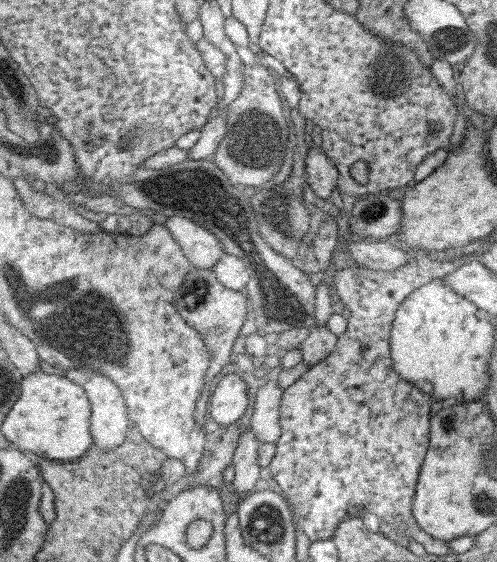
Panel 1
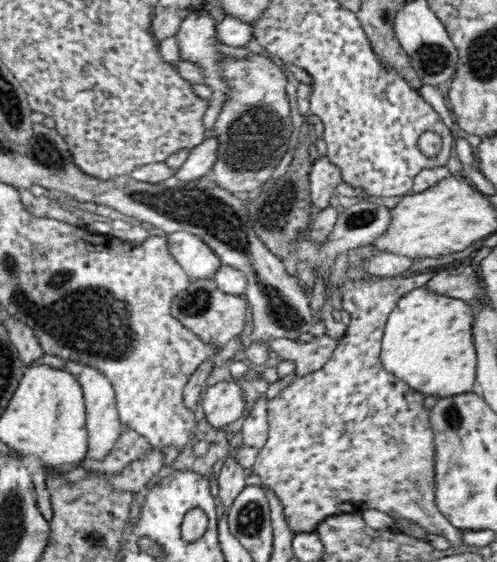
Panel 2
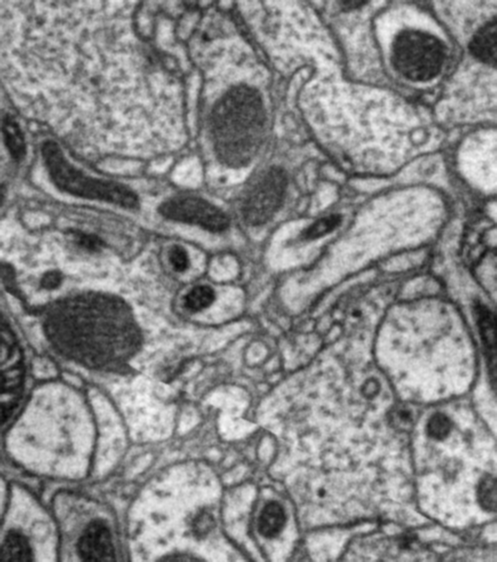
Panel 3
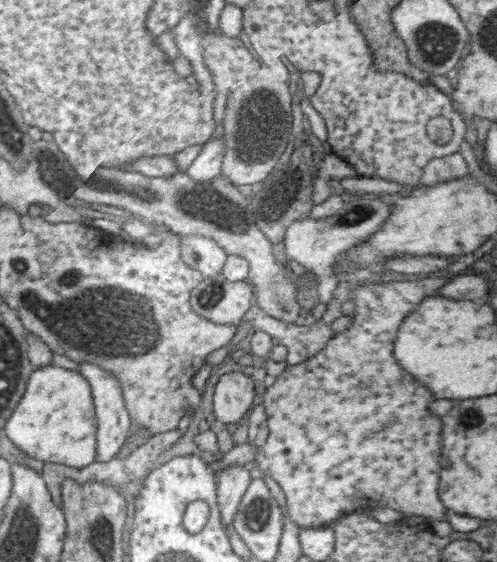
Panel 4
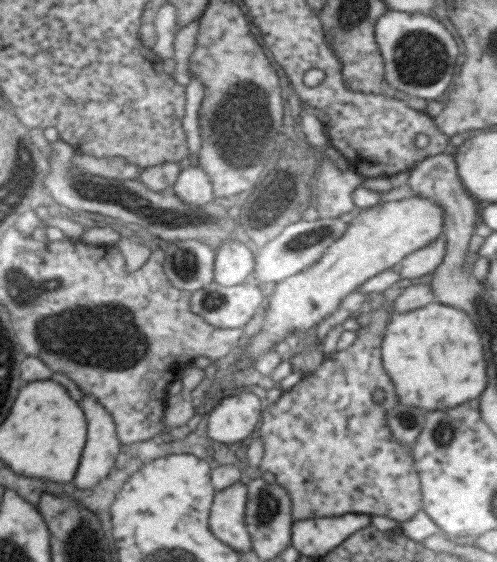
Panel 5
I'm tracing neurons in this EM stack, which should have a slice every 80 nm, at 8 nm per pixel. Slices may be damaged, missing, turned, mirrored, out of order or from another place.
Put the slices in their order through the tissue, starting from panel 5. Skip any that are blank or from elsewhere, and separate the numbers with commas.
5, 3, 4, 2, 1

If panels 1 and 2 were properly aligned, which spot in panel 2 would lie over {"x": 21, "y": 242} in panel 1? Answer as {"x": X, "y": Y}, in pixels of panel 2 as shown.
{"x": 21, "y": 237}

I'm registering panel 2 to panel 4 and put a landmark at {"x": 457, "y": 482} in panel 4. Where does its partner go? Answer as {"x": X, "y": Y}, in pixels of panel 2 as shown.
{"x": 456, "y": 493}

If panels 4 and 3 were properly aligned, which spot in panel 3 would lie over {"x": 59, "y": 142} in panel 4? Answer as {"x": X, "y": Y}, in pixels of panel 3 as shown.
{"x": 58, "y": 132}

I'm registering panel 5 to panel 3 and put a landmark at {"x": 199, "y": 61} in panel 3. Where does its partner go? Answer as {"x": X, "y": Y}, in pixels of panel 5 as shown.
{"x": 208, "y": 66}

